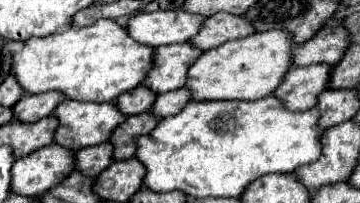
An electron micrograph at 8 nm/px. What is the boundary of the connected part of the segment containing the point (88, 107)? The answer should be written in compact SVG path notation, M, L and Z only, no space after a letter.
M63 100L55 110L53 116L59 120L59 126L55 130L55 142L59 146L71 148L73 151L81 150L85 146L95 146L95 144L103 144L109 140L113 128L117 128L117 124L121 124L121 120L125 120L125 116L115 108L113 102L101 102L101 104L93 104L93 102L75 102L75 100Z

